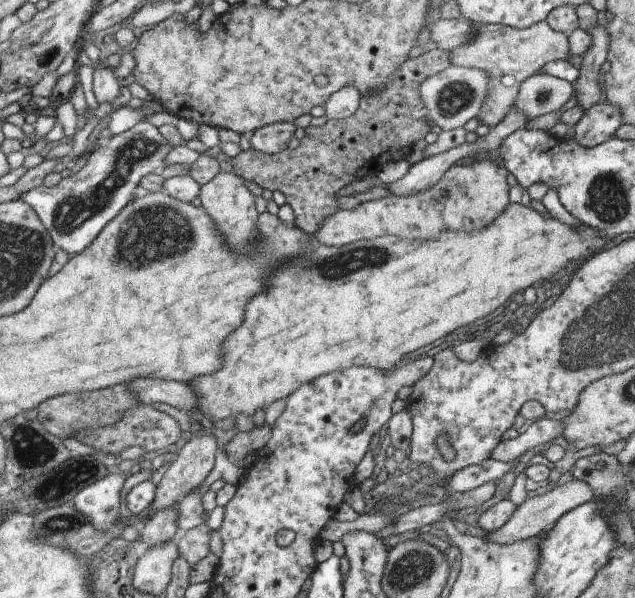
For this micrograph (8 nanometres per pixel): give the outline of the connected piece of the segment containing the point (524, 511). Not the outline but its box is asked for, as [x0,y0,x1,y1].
[484,480,593,544]

